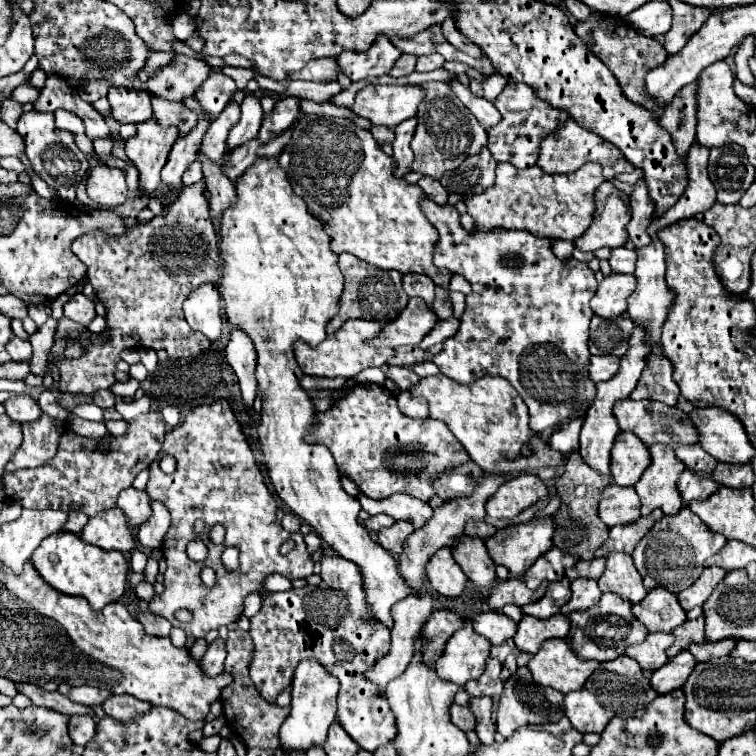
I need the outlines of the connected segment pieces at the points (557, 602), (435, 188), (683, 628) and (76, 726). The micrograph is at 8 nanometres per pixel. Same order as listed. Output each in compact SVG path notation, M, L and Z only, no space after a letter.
M566 577L555 582L550 582L544 598L540 598L538 602L526 604L522 608L522 612L530 614L530 616L536 616L536 618L548 618L548 616L558 614L560 608L572 598L570 584L571 581Z
M420 178L418 186L420 186L420 188L426 192L426 196L428 196L430 200L434 200L436 204L446 204L446 198L448 198L448 194L446 194L446 190L442 188L442 184L440 184L438 180Z
M696 618L696 620L686 620L684 624L680 624L674 632L676 636L674 644L668 648L668 658L674 658L678 652L686 650L690 644L694 642L704 642L704 618Z
M72 716L70 718L68 734L74 744L78 744L78 746L88 744L88 740L92 740L94 732L96 732L96 722L90 716Z

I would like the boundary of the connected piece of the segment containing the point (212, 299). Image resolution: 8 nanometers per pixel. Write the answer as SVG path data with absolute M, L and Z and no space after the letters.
M206 282L190 292L184 302L184 316L192 328L206 334L208 340L216 342L222 334L222 318L220 318L220 294L218 282Z

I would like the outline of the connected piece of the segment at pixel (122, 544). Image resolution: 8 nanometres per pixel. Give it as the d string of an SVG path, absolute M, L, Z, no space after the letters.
M118 508L92 516L80 532L80 538L92 546L120 550L122 554L130 554L134 550L134 536L126 524L126 516L118 512Z

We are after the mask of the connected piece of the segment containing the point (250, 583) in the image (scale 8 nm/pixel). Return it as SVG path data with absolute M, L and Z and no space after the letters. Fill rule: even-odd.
M226 400L210 406L198 406L186 414L184 422L166 434L162 454L172 454L178 466L176 472L168 476L162 474L158 464L152 464L146 486L148 496L162 502L172 516L170 530L162 542L162 554L168 562L164 572L164 592L150 600L150 612L168 618L172 626L178 626L196 638L204 638L210 630L236 622L244 610L244 598L252 592L264 592L262 582L268 574L278 572L288 580L308 578L314 574L314 564L308 556L302 534L286 532L276 518L276 500L266 488L264 474L254 462L254 454ZM196 520L202 520L204 526L222 524L226 528L226 542L216 546L208 540L208 532L196 534ZM288 538L296 542L296 548L282 556L278 550ZM192 540L202 540L208 546L208 558L204 562L194 562L188 558L186 544ZM228 546L236 546L240 550L238 570L228 570L222 566L220 556ZM204 566L216 572L216 584L212 588L202 586L200 570ZM180 609L192 612L190 624L176 622L174 613Z

